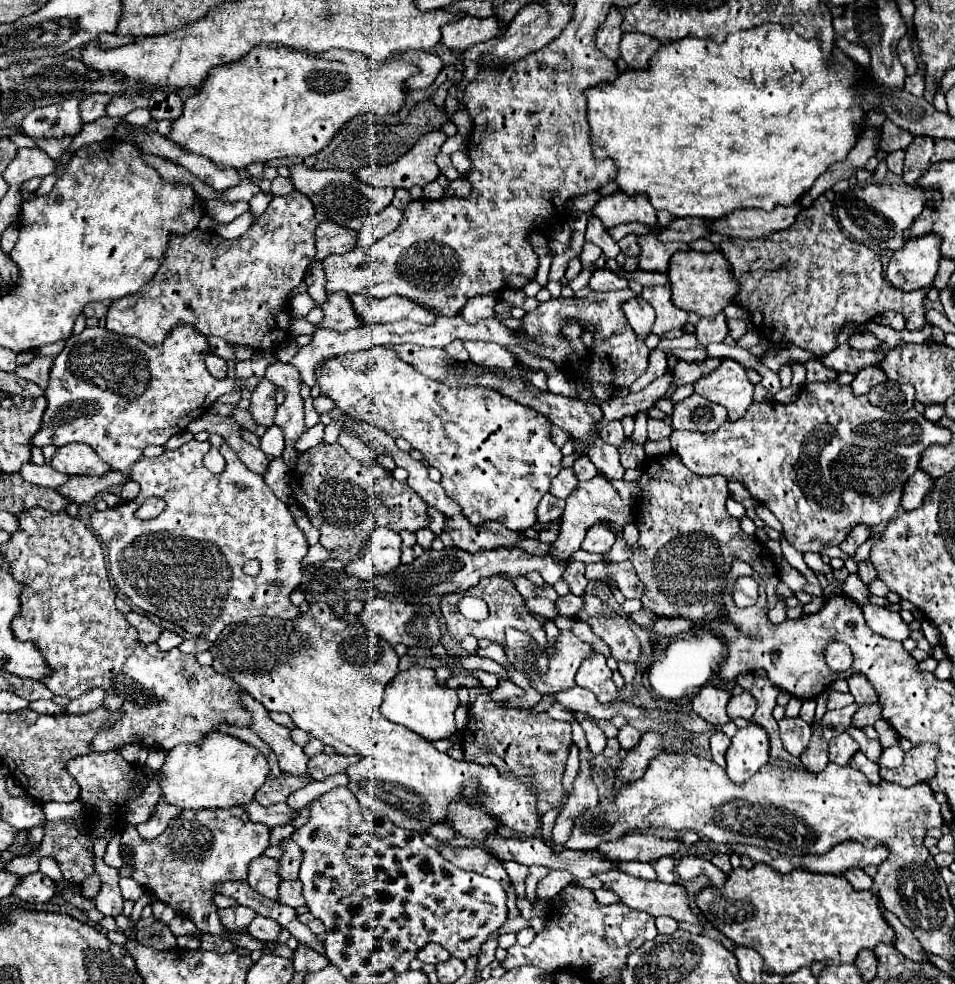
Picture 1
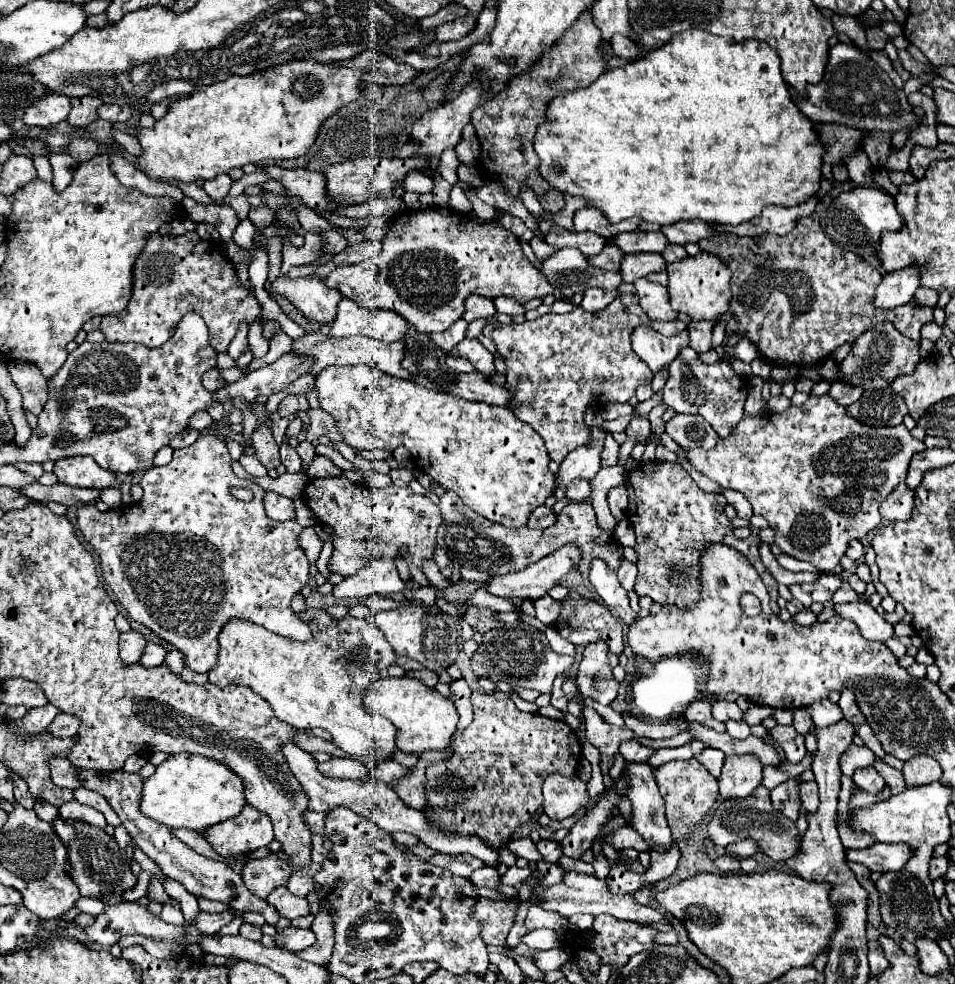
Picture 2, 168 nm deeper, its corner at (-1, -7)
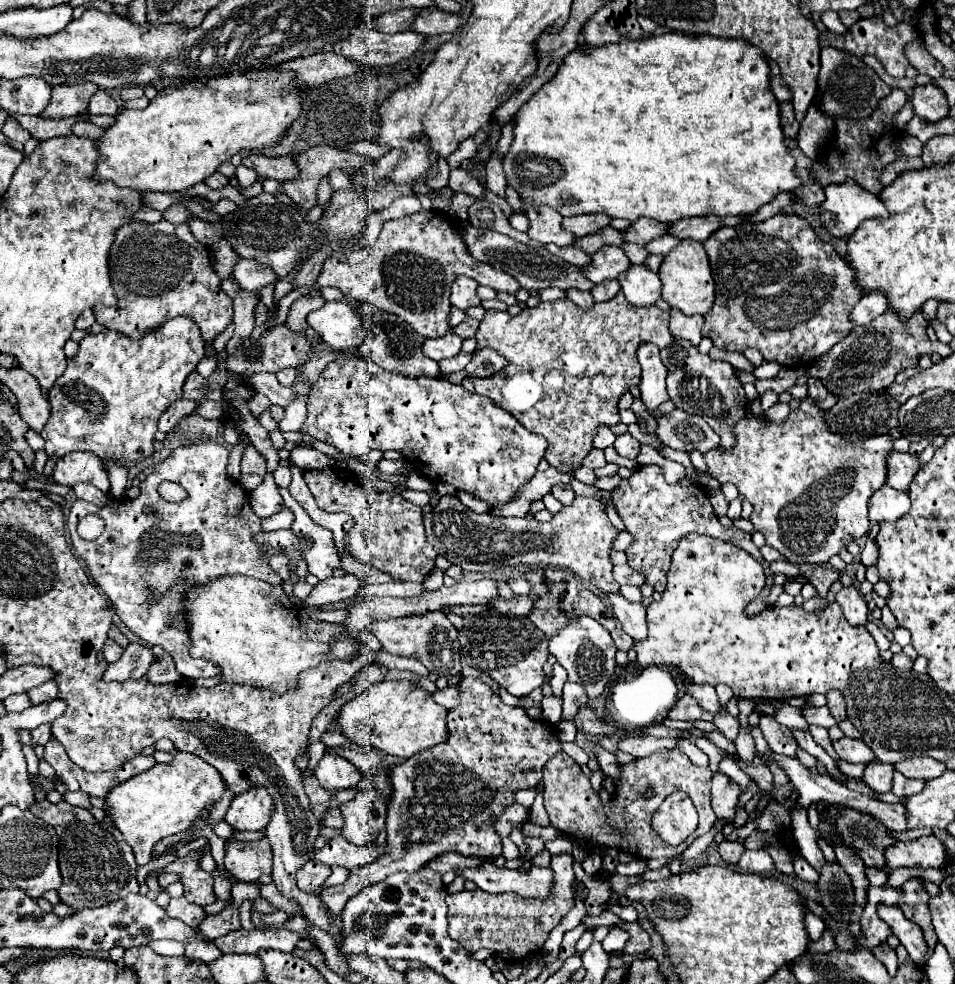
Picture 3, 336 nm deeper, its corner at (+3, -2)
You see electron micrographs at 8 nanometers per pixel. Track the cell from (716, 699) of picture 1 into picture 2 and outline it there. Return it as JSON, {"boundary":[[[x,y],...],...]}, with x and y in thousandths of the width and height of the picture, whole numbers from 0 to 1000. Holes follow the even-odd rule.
{"boundary":[[[727,712],[725,716],[720,716],[720,721],[718,721],[718,725],[716,725],[716,731],[718,733],[723,733],[723,735],[733,735],[733,737],[739,737],[739,739],[743,739],[743,741],[748,741],[748,743],[760,743],[760,739],[758,739],[758,735],[754,735],[754,733],[750,733],[748,729],[746,729],[746,716],[743,716],[743,712]]]}

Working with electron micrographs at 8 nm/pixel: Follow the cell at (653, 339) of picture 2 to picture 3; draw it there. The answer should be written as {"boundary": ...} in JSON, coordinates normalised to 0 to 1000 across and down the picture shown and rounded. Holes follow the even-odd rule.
{"boundary":[[[674,348],[668,354],[668,368],[672,372],[672,407],[683,421],[685,415],[693,409],[699,407],[697,398],[697,382],[699,382],[699,372],[691,364],[691,354],[683,348]]]}

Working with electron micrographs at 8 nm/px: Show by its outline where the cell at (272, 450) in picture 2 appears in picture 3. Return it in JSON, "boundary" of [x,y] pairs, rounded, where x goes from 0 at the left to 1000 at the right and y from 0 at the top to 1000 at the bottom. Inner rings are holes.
{"boundary":[[[258,453],[258,459],[253,463],[253,482],[279,482],[279,465],[264,453]]]}

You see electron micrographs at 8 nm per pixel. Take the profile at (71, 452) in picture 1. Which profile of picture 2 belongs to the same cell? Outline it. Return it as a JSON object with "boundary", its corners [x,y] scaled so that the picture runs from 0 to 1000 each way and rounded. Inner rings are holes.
{"boundary":[[[71,464],[57,471],[57,483],[63,491],[77,495],[111,497],[119,493],[119,481],[107,477],[96,464]]]}

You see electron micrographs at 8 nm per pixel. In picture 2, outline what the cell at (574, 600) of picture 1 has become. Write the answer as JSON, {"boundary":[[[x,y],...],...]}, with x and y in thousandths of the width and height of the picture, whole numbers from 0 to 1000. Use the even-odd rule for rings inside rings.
{"boundary":[[[572,605],[572,607],[565,607],[559,611],[559,621],[561,621],[561,629],[565,629],[572,635],[578,635],[584,627],[586,615],[584,615],[584,611],[580,611],[578,607]]]}

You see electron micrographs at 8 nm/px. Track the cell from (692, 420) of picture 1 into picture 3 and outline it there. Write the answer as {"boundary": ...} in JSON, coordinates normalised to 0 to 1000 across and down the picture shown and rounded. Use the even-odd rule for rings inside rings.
{"boundary":[[[706,417],[702,421],[695,421],[691,427],[689,427],[689,445],[706,455],[706,457],[716,457],[716,459],[723,459],[723,457],[731,457],[731,459],[741,459],[746,455],[750,455],[754,451],[754,443],[750,443],[750,439],[741,433],[741,429],[729,421],[718,421],[716,417]]]}

